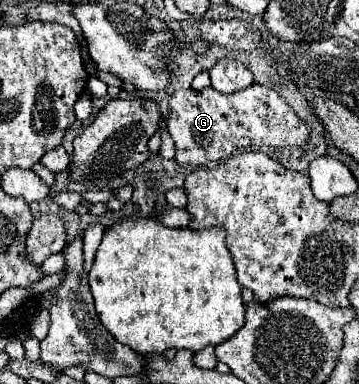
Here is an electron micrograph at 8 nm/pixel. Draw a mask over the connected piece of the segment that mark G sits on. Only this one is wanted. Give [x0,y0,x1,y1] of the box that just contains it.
[167,83,309,167]

